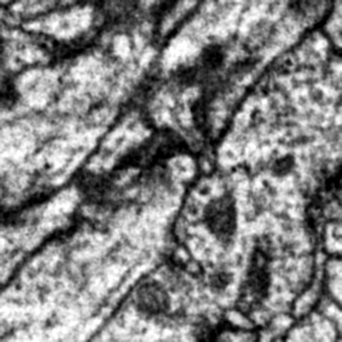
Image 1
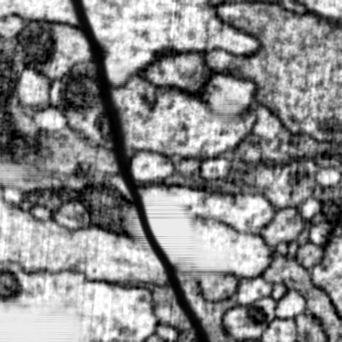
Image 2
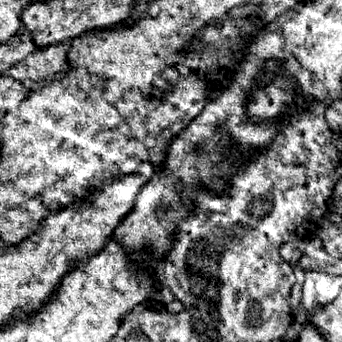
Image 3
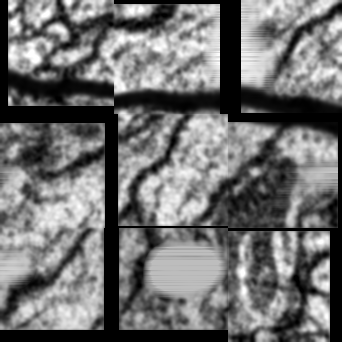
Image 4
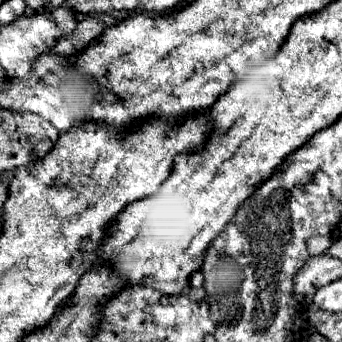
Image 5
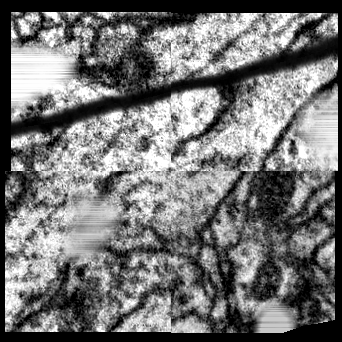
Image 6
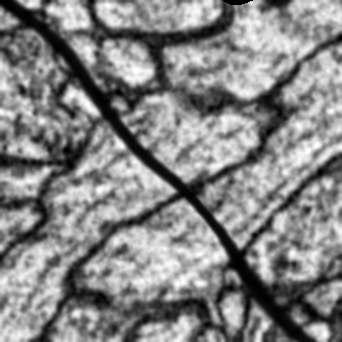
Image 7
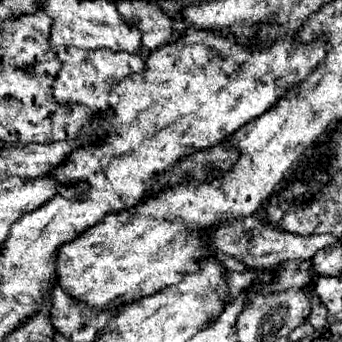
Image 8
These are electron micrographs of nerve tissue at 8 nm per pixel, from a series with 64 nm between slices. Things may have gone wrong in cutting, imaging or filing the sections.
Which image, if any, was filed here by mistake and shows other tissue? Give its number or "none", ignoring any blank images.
2

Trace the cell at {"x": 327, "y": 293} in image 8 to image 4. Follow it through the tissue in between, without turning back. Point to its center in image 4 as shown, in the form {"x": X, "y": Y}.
{"x": 324, "y": 278}

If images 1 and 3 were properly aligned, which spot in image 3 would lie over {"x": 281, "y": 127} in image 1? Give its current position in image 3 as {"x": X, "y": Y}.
{"x": 259, "y": 167}

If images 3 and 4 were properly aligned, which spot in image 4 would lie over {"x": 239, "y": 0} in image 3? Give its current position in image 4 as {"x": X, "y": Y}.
{"x": 278, "y": 0}

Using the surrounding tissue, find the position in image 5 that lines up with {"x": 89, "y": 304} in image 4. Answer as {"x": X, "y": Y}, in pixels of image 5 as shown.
{"x": 92, "y": 330}

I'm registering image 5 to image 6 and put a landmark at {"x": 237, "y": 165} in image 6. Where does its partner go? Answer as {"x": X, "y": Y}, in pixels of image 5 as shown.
{"x": 235, "y": 189}

